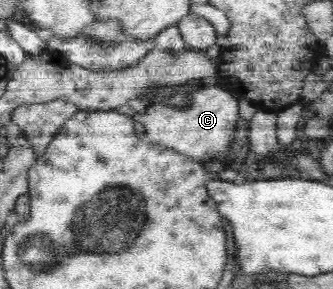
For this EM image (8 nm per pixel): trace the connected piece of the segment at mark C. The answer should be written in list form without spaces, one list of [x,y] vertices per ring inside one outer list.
[[[202,87],[192,94],[192,103],[189,107],[174,107],[170,103],[156,103],[146,106],[146,110],[142,113],[136,113],[133,120],[144,126],[144,134],[146,138],[154,144],[159,144],[163,148],[171,148],[180,152],[191,160],[200,163],[208,161],[216,161],[219,158],[225,158],[232,152],[230,144],[233,143],[238,120],[238,99],[230,95],[225,89],[218,87]]]

